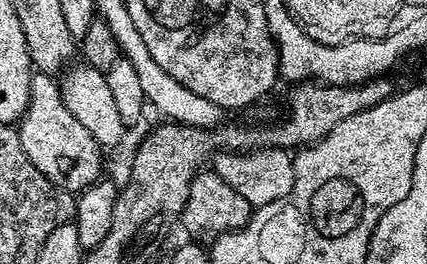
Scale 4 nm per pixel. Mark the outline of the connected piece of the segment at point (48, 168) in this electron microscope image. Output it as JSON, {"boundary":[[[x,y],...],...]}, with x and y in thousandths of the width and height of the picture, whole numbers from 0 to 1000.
{"boundary":[[[80,277],[68,405],[44,451],[44,504],[63,606],[73,606],[73,621],[82,621],[82,636],[91,636],[91,652],[101,652],[101,667],[131,705],[187,727],[239,670],[241,557],[227,542],[222,515],[213,515],[213,500],[204,500],[204,485],[194,485],[194,470],[185,470],[185,455],[176,455],[176,439],[166,439],[126,284]]]}

